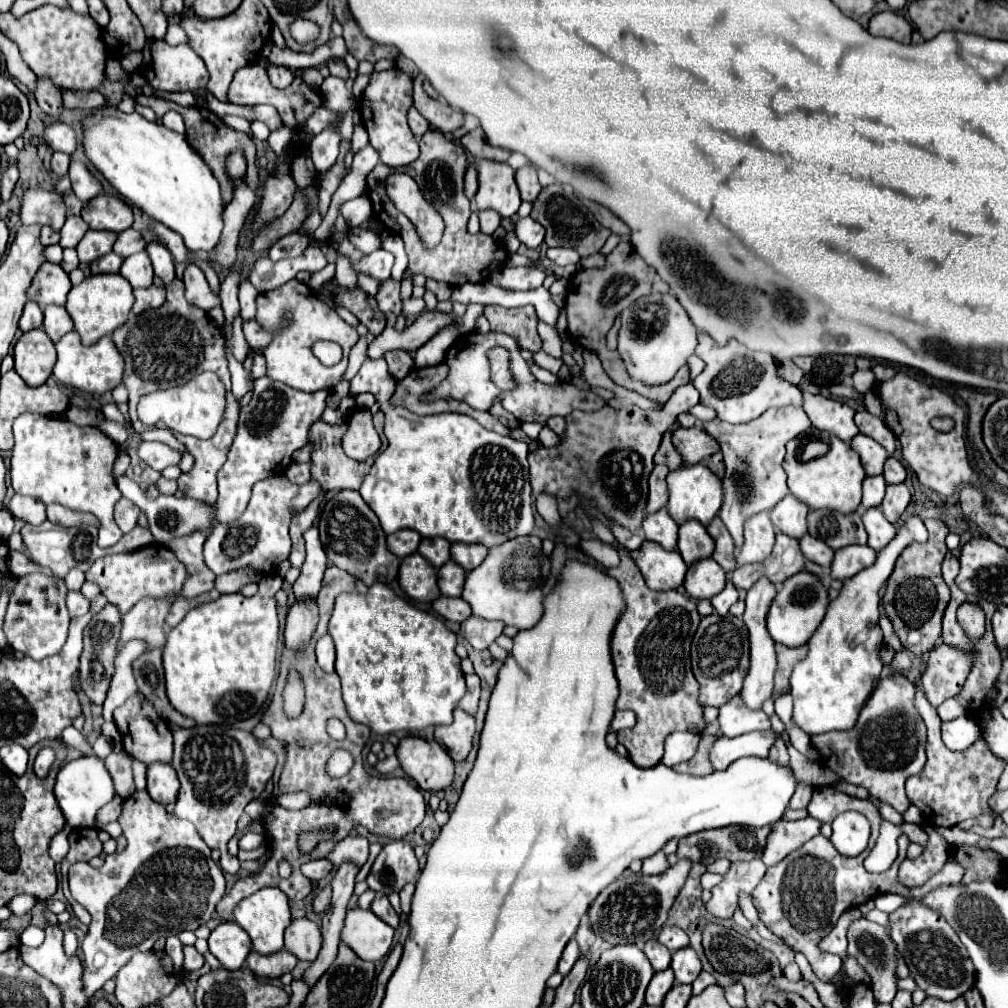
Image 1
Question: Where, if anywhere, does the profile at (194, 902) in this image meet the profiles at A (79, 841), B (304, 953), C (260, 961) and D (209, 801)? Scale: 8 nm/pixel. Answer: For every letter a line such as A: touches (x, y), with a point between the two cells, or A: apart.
A: touches (79, 861)
B: apart
C: apart
D: touches (195, 829)

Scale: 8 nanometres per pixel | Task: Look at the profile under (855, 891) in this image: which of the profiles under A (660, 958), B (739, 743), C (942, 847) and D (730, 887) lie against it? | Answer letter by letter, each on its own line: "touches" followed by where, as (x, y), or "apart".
A: apart
B: apart
C: touches (917, 886)
D: touches (760, 880)

